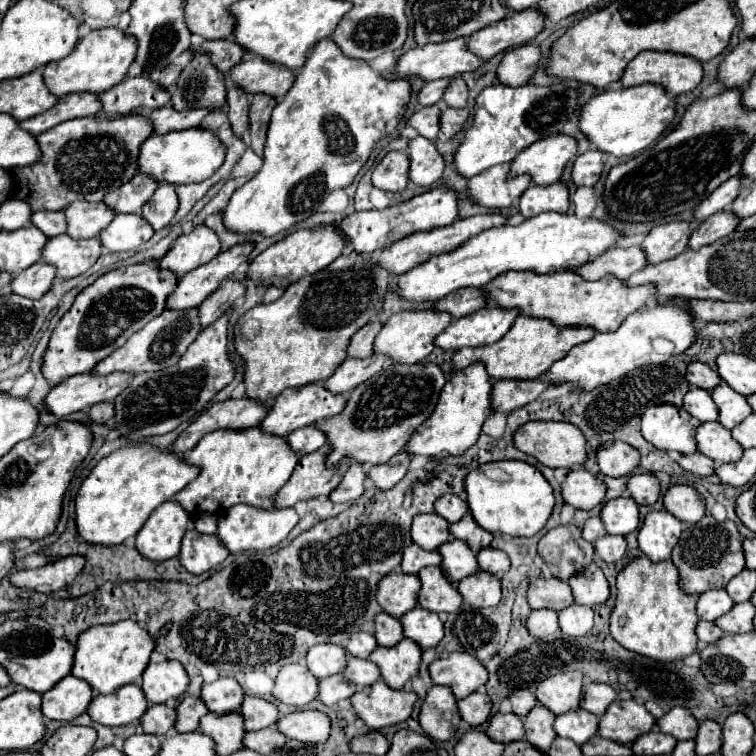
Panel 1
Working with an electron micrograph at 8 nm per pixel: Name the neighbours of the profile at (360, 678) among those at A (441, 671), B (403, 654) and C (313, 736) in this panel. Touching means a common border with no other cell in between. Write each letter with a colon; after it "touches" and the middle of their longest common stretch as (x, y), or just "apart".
A: apart
B: touches (377, 667)
C: apart

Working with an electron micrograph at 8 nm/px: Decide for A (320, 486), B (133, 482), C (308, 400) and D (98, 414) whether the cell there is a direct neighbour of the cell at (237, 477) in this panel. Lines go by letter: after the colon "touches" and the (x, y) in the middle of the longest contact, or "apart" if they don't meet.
A: touches (286, 481)
B: touches (192, 479)
C: touches (270, 433)
D: apart

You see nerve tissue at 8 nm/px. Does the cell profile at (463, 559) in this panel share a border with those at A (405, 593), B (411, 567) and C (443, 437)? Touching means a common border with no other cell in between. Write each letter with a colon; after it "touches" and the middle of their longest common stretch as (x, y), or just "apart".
A: apart
B: touches (440, 556)
C: apart

